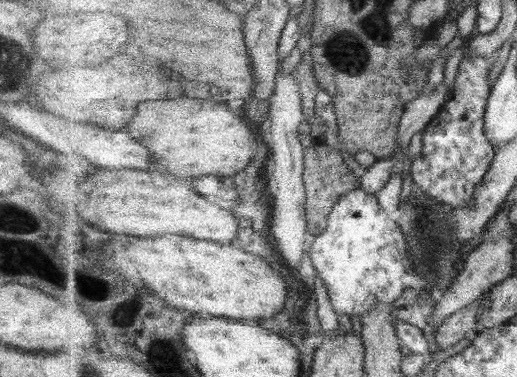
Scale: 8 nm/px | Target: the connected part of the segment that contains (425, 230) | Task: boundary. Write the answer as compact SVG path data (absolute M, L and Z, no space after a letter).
M420 189L418 194L411 193L405 204L400 201L398 204L398 212L395 215L407 248L405 262L410 264L408 267L414 274L420 276L421 283L428 284L430 288L432 288L435 297L437 297L438 294L446 294L446 292L450 290L450 286L454 284L454 280L458 280L462 268L467 265L467 258L464 258L464 260L460 258L460 248L470 244L470 242L468 242L468 240L459 240L457 236L453 234L453 222L449 220L451 217L451 210L452 207L450 205L444 204L440 200L430 198Z

